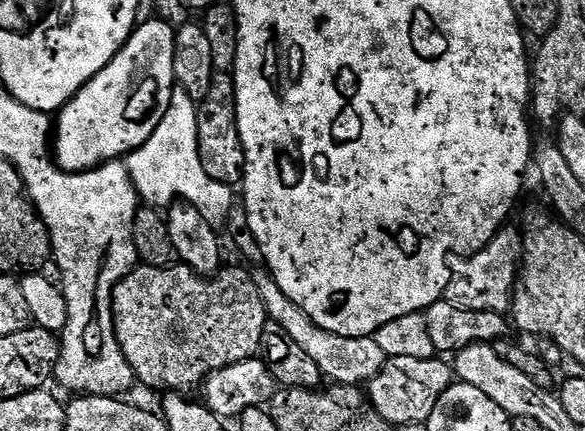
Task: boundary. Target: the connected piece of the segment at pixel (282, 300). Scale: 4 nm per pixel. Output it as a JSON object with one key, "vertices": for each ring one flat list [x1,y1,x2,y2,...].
{"vertices":[[255,271,253,277,260,290,260,298,266,307,267,317,278,323,293,341,316,362,327,381,330,380,334,384,366,386,372,378,376,378,376,374,380,374,388,357,384,354,384,350,380,350,380,346,376,346,373,336,344,338,340,334,332,334,316,326,316,322,312,322,312,318,308,318,308,314,304,314,304,310,300,310,300,306,296,306,296,302,292,302,292,298,288,298,288,294,280,290,280,286,276,286,269,271,261,271]]}

